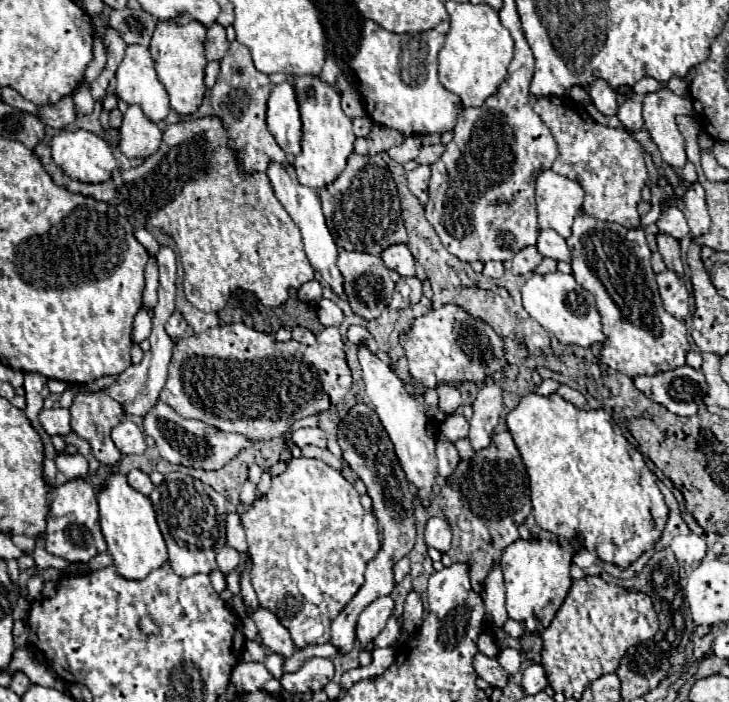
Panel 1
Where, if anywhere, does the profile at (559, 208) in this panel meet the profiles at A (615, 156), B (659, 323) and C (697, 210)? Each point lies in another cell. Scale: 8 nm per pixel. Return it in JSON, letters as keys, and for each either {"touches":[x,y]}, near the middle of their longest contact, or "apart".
{"A":{"touches":[576,181]},"B":{"touches":[572,223]},"C":"apart"}

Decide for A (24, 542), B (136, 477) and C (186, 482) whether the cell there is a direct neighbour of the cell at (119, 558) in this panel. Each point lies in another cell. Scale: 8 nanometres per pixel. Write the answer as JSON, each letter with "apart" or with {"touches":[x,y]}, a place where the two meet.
{"A":"apart","B":{"touches":[134,487]},"C":{"touches":[159,528]}}

